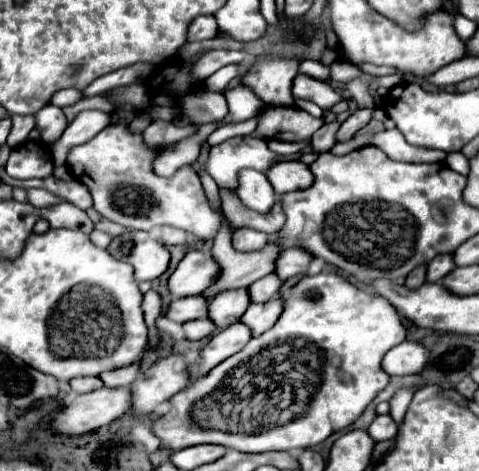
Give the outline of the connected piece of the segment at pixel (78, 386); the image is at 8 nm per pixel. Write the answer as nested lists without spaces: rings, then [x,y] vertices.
[[[78,377],[78,379],[72,379],[70,381],[70,387],[78,393],[88,393],[88,391],[94,391],[94,389],[100,389],[104,383],[100,377]]]

